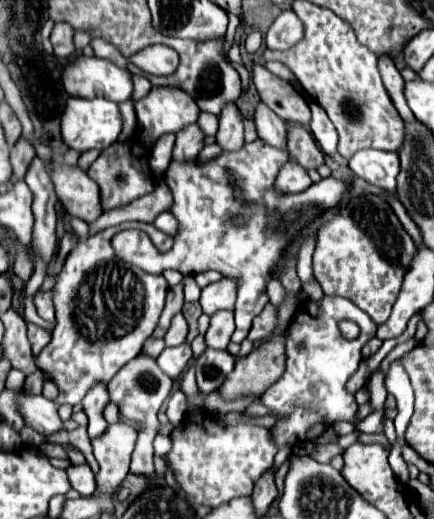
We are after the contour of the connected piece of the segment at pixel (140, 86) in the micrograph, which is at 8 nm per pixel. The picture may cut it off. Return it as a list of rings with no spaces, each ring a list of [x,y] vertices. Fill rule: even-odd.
[[[131,74],[131,80],[133,80],[133,100],[139,100],[143,96],[147,96],[147,92],[151,90],[151,82],[139,74]],[[135,78],[135,80],[133,80]]]

